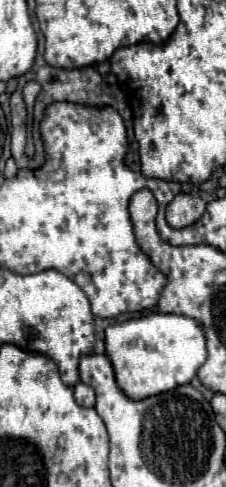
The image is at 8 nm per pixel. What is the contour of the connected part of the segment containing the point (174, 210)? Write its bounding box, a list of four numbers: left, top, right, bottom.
[167,193,205,229]

